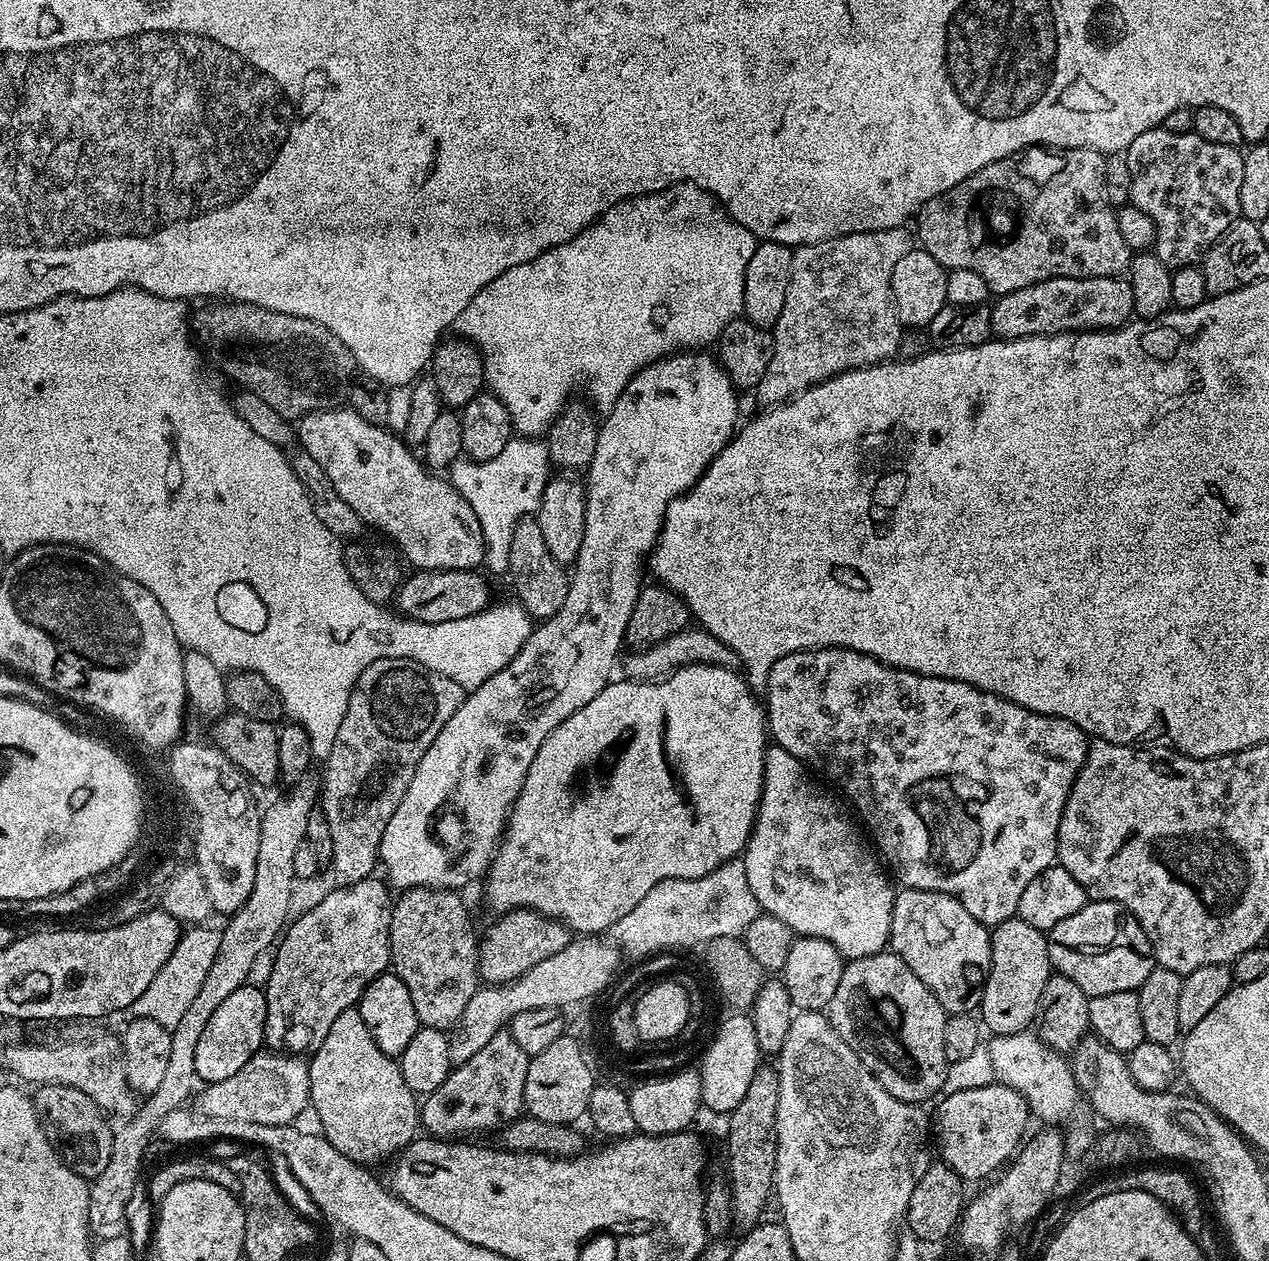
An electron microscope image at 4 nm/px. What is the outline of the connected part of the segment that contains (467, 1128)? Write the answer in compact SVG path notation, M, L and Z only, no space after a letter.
M507 1031L500 1032L474 1058L465 1064L458 1064L449 1072L446 1082L438 1086L438 1090L427 1093L423 1097L420 1108L420 1118L425 1129L429 1128L431 1135L436 1138L460 1138L463 1132L484 1132L487 1128L499 1130L512 1120L517 1120L525 1111L524 1087L526 1086L526 1070L530 1056L522 1046Z

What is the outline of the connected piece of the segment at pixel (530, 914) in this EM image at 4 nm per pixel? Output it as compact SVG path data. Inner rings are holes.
M513 908L511 912L505 912L488 928L488 933L483 933L478 944L480 954L480 978L489 985L508 984L511 980L517 980L526 970L538 966L538 962L546 962L550 954L558 954L558 950L566 950L566 946L574 938L574 933L563 920L557 920L555 916L544 916L535 912L532 908Z

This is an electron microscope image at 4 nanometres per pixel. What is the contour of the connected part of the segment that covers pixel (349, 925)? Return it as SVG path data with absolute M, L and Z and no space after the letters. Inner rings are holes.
M376 879L344 884L324 897L318 906L303 914L302 918L287 925L286 931L279 937L274 948L276 957L272 960L272 973L268 976L268 984L266 983L268 1013L264 1023L264 1044L269 1049L283 1050L288 1054L304 1054L315 1050L322 1038L330 1034L334 1018L338 1018L342 1010L353 1007L359 1001L364 987L371 980L389 971L392 958L388 945L392 921L390 896L388 900L390 888L383 879Z

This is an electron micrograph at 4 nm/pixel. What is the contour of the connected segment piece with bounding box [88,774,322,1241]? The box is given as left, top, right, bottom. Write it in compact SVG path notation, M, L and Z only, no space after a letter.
M307 774L293 783L285 796L280 796L268 809L264 816L259 817L260 841L258 842L258 866L254 870L254 890L250 890L250 898L237 912L231 913L228 929L220 932L218 954L214 954L214 966L210 966L210 974L206 974L206 982L202 982L202 990L190 1002L184 1017L178 1026L171 1028L170 1059L158 1090L147 1093L148 1100L137 1109L131 1119L125 1119L115 1129L112 1138L112 1153L106 1170L91 1181L88 1190L88 1227L97 1241L106 1238L118 1238L125 1235L128 1228L128 1203L136 1192L136 1183L140 1180L140 1163L144 1160L144 1151L148 1148L148 1139L159 1127L160 1120L168 1112L187 1105L193 1099L198 1088L196 1071L194 1070L194 1050L198 1046L198 1038L202 1038L202 1030L206 1030L206 1022L234 990L249 983L252 967L256 959L264 951L277 943L278 937L285 931L286 909L289 908L290 885L294 878L294 853L305 843L307 822L312 813L317 811L322 800L322 784L312 774Z

